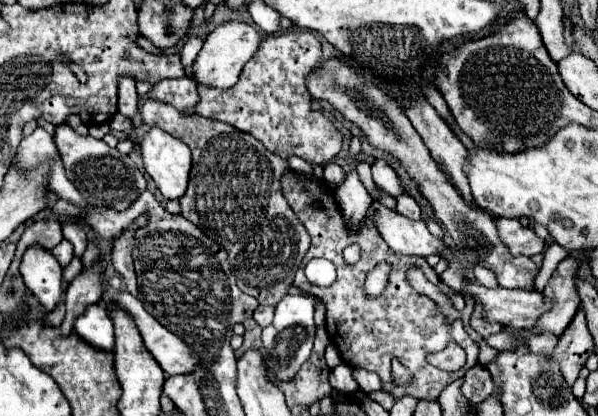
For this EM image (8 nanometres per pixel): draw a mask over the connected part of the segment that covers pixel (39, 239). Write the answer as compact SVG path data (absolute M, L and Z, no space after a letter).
M37 220L31 226L25 228L21 240L19 240L19 262L23 252L29 246L41 246L45 250L53 250L63 240L61 224L57 220Z

